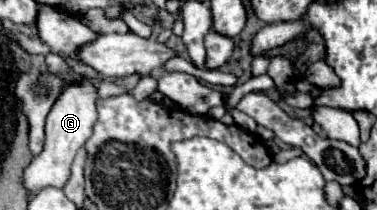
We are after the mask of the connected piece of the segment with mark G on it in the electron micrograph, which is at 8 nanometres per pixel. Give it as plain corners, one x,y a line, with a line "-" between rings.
82,76
76,82
64,82
62,92
60,92
58,100
54,102
54,106
52,106
52,110
46,118
44,150
24,170
24,184
26,184
28,192
38,192
46,186
62,188
66,184
66,180
70,178
70,164
72,164
76,152
90,138
94,122
98,118
98,112
96,112
96,106
94,106
96,98
98,98
98,90
96,90
96,84
92,82
92,78

